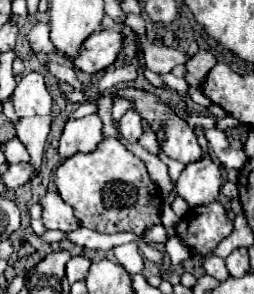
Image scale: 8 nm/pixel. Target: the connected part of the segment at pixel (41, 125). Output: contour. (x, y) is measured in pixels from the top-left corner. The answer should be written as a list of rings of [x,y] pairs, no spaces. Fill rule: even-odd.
[[[36,115],[29,118],[20,118],[20,122],[16,124],[16,136],[28,148],[32,164],[34,164],[34,176],[30,181],[37,177],[40,172],[40,162],[42,162],[44,154],[44,142],[46,142],[46,136],[50,132],[50,122],[52,122],[52,118],[49,115]]]

